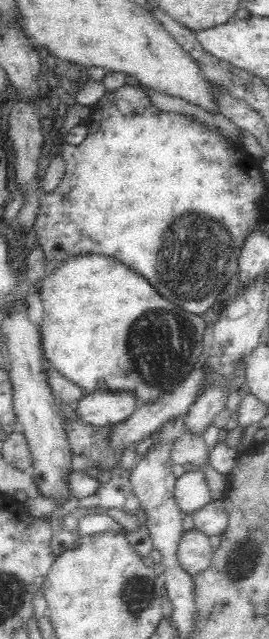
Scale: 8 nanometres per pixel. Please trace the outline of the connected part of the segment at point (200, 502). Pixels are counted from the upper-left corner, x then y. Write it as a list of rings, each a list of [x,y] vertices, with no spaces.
[[[198,469],[186,471],[174,483],[174,500],[183,514],[194,514],[198,509],[204,508],[212,497],[212,490],[208,486],[206,476]]]

